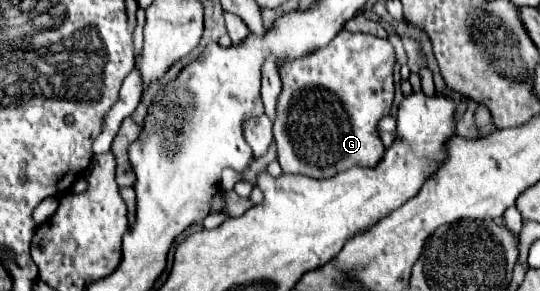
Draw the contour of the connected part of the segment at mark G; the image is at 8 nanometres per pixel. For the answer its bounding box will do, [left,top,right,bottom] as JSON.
[274,29,394,179]

